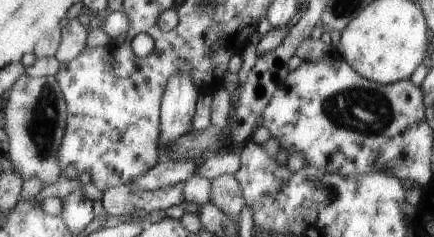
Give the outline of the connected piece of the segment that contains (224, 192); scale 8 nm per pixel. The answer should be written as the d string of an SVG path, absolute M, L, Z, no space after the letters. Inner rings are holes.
M222 174L211 180L211 201L216 208L220 208L224 214L237 218L245 206L242 188L234 174Z

